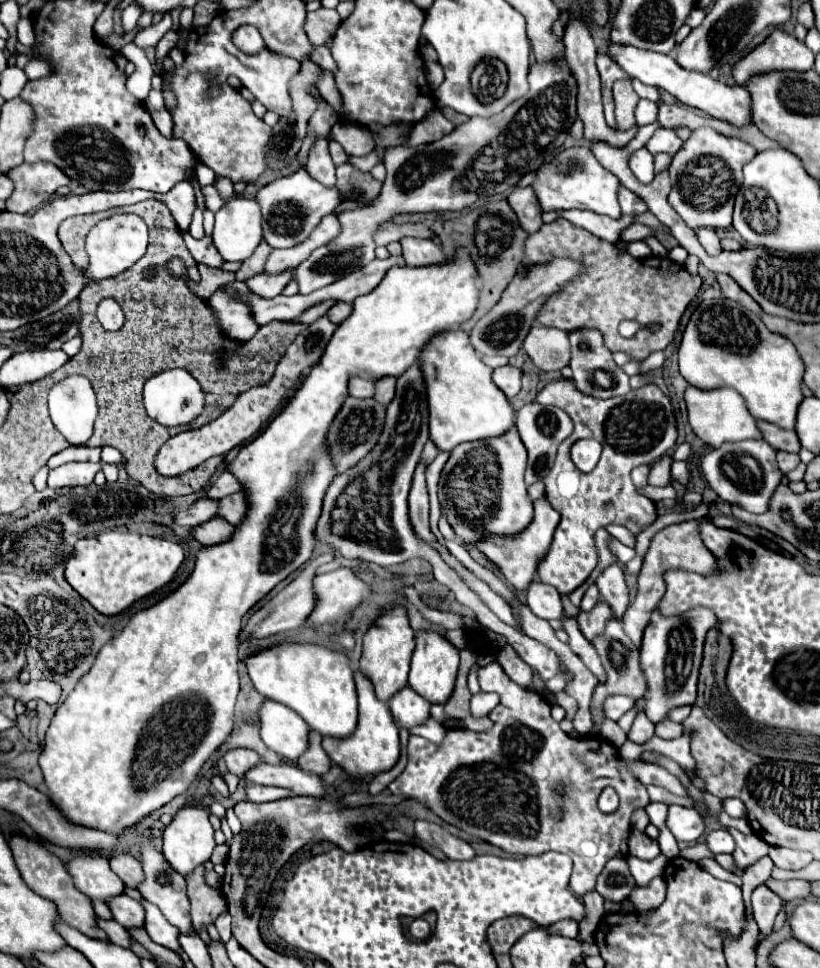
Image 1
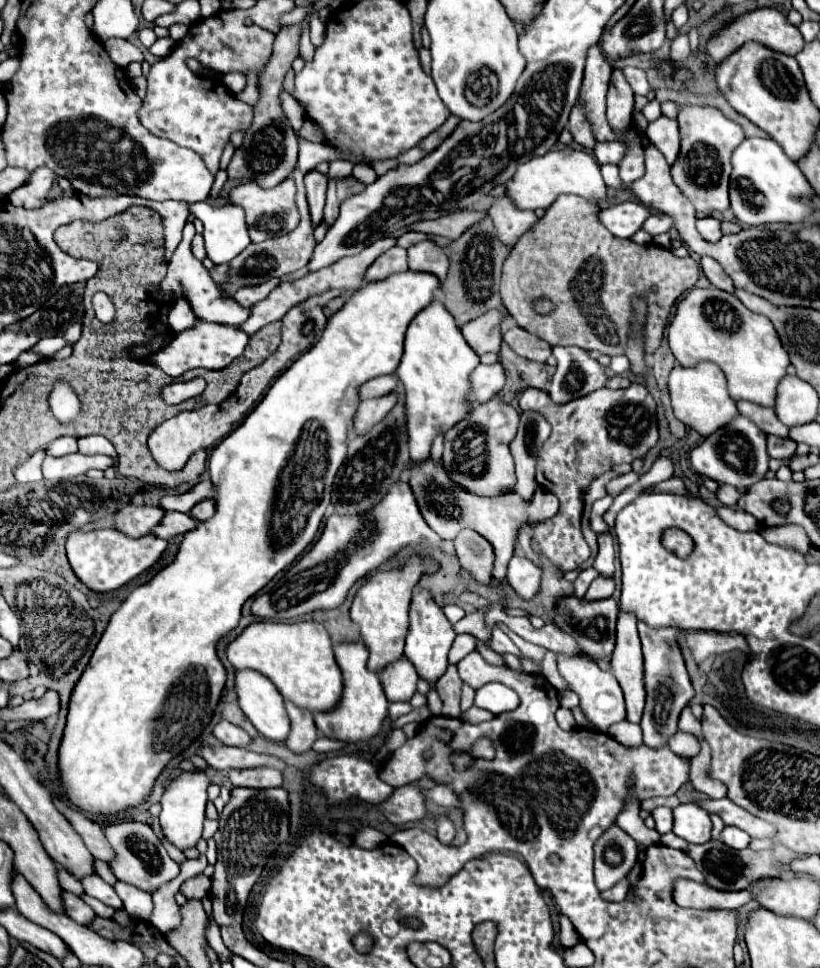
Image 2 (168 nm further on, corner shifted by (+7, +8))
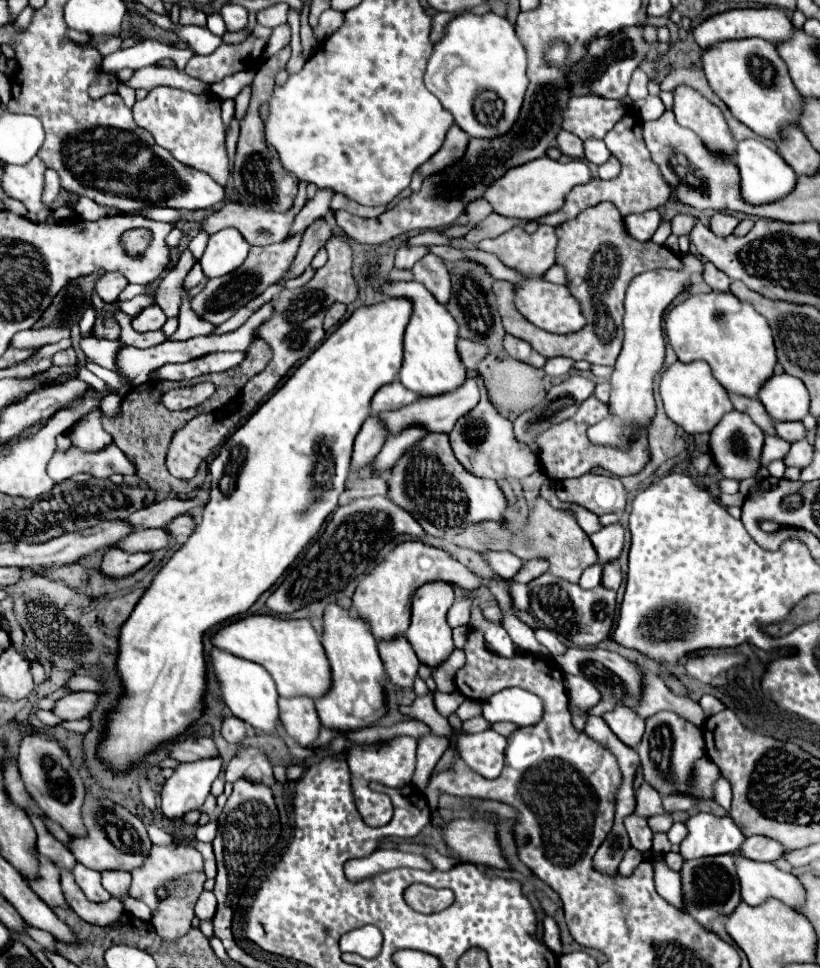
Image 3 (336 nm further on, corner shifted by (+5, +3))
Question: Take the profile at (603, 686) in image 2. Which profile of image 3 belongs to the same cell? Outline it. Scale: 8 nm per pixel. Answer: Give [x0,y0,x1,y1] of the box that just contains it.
[604,704,644,748]

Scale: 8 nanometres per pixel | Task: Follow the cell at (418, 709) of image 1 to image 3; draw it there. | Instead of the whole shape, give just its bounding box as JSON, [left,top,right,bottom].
[378,636,420,690]

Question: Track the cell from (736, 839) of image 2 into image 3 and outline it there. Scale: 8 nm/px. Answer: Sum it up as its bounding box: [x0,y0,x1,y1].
[738,836,784,862]

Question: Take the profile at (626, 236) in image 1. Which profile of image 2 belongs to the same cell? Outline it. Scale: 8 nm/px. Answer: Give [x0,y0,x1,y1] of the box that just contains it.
[644,215,674,235]

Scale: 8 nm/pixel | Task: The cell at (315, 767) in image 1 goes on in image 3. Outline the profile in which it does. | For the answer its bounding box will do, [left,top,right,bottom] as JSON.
[280,696,320,748]

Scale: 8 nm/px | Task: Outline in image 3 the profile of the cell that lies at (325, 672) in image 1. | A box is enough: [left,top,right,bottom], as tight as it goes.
[212,616,332,700]

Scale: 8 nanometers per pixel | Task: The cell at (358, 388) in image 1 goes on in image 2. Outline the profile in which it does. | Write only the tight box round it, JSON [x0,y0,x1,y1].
[360,375,398,399]

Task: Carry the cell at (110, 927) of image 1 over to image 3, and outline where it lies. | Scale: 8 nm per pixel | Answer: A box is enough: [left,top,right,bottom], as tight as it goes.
[30,856,70,908]

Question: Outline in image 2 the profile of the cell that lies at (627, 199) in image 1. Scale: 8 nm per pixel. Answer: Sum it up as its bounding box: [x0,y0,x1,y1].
[602,165,622,189]

